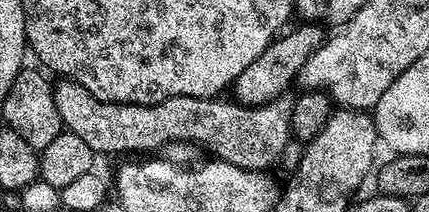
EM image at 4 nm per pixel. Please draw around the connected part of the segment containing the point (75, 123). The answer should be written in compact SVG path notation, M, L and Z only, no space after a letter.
M60 79L54 85L57 110L61 114L64 129L77 134L92 148L93 152L131 152L127 154L151 154L154 148L163 148L166 144L175 144L180 140L183 144L203 144L203 148L216 160L224 160L247 172L266 173L283 156L287 143L293 140L291 135L291 105L290 95L278 96L268 104L248 106L232 102L227 98L193 98L192 96L174 96L165 102L156 104L110 104L104 100L93 98L85 86L75 80Z

